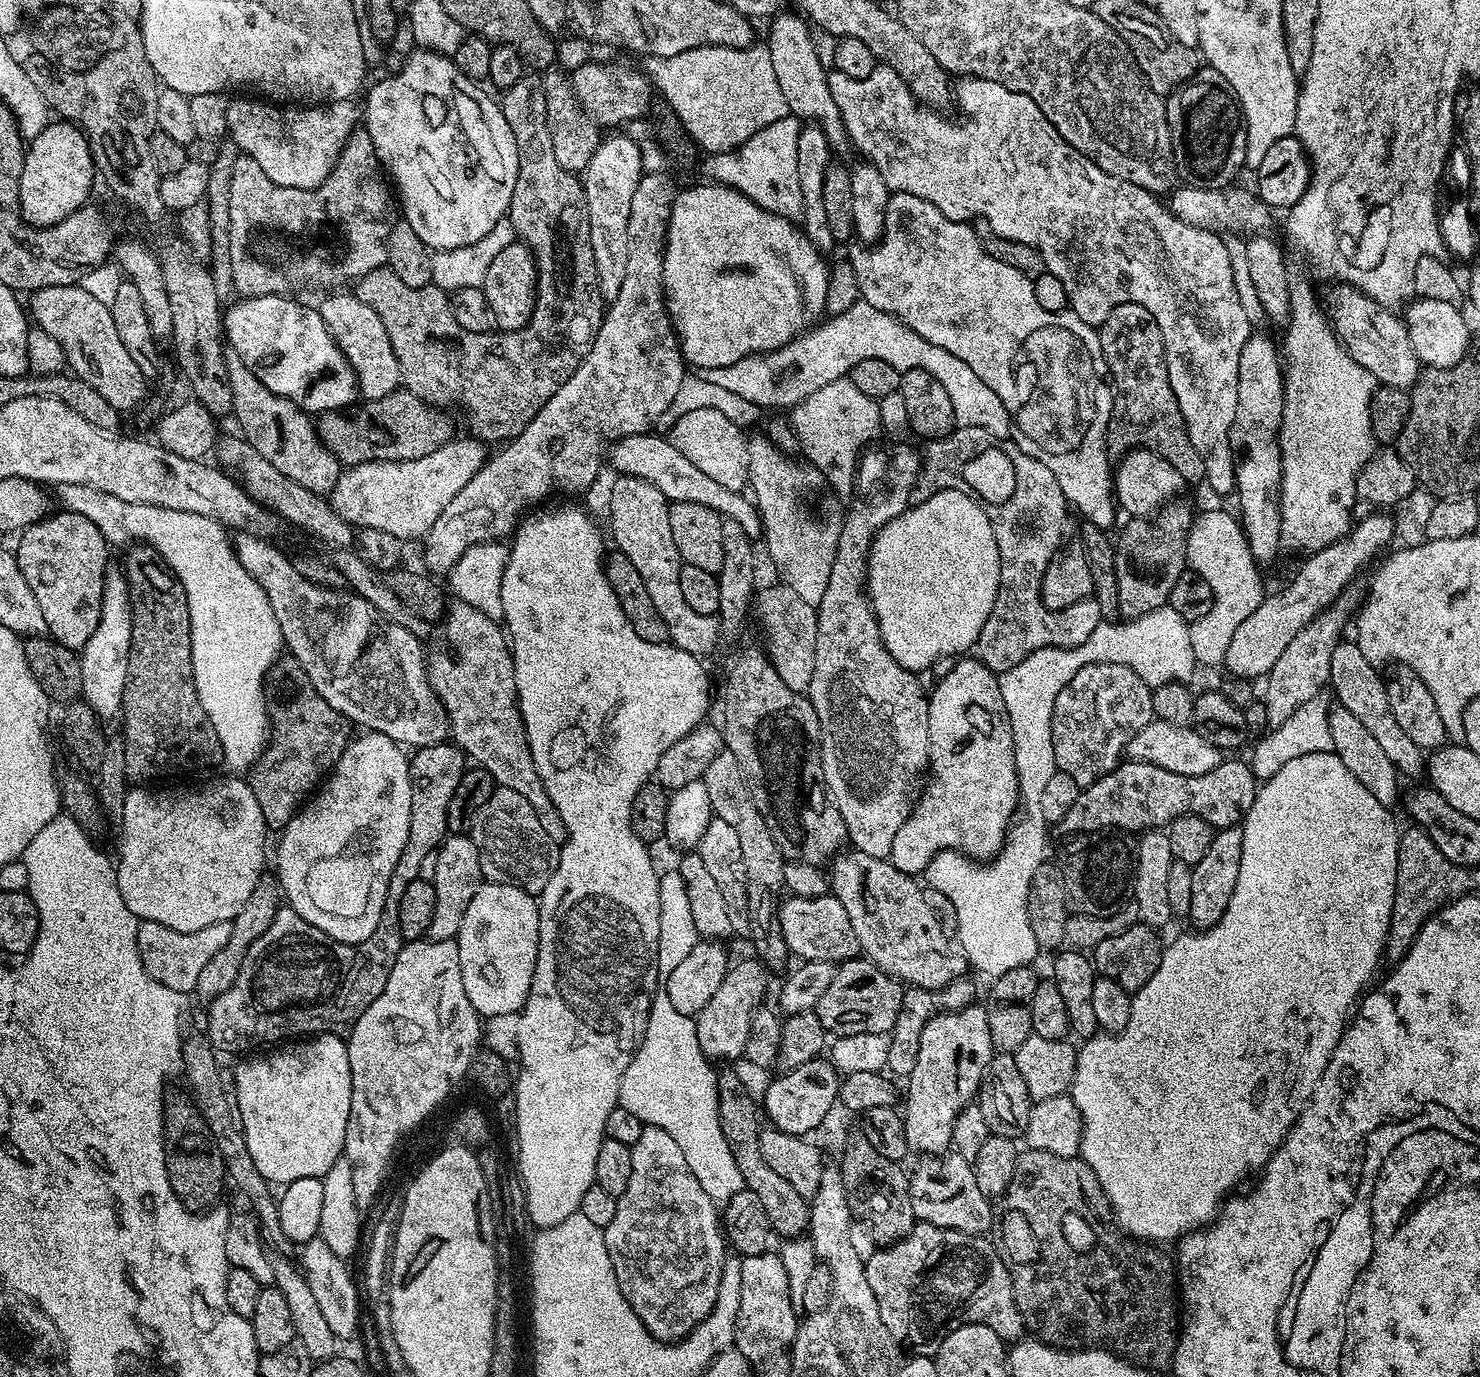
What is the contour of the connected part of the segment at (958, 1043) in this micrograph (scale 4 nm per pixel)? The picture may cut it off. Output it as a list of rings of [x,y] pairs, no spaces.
[[[973,1002],[956,1012],[943,1012],[942,1015],[926,1022],[926,1030],[922,1030],[922,1042],[918,1050],[918,1062],[914,1062],[914,1070],[906,1078],[908,1101],[905,1102],[904,1108],[902,1107],[906,1142],[913,1153],[944,1154],[949,1151],[956,1116],[967,1104],[977,1099],[984,1071],[993,1055],[988,1009],[983,1003],[980,1005],[979,1002]]]

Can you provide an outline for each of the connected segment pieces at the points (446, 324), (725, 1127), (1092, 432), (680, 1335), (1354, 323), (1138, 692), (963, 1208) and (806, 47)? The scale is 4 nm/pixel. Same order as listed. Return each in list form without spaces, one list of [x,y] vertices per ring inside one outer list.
[[[525,78],[518,81],[514,86],[507,88],[503,96],[504,100],[499,101],[500,109],[504,112],[506,126],[510,126],[510,134],[514,134],[514,142],[518,146],[518,178],[514,182],[514,194],[510,198],[506,219],[511,222],[512,229],[516,231],[517,237],[531,248],[532,256],[536,259],[536,305],[532,311],[530,322],[518,329],[517,332],[497,331],[495,334],[489,334],[470,333],[469,330],[460,328],[459,324],[452,324],[452,320],[424,320],[424,296],[420,296],[420,292],[415,292],[410,286],[406,286],[406,282],[402,282],[402,278],[398,278],[398,274],[394,274],[391,268],[387,266],[376,268],[373,272],[367,272],[361,280],[355,281],[354,284],[355,296],[362,302],[366,302],[370,306],[370,310],[374,310],[378,314],[378,318],[382,318],[382,326],[386,326],[386,334],[390,334],[390,346],[394,346],[394,358],[398,358],[403,387],[431,406],[461,404],[464,407],[465,414],[468,415],[468,428],[472,431],[469,433],[481,442],[489,442],[488,440],[507,442],[522,434],[522,430],[536,417],[538,410],[542,410],[542,406],[546,406],[546,402],[550,402],[552,395],[576,373],[580,361],[592,349],[592,344],[596,340],[598,321],[602,316],[602,308],[599,308],[599,306],[601,307],[601,298],[596,287],[594,250],[590,246],[590,226],[588,225],[588,207],[584,197],[584,185],[577,173],[562,170],[558,158],[554,158],[554,146],[550,142],[550,130],[546,118],[544,85],[539,79]]]
[[[721,1071],[719,1075],[717,1075],[716,1085],[720,1091],[718,1114],[720,1115],[722,1134],[726,1134],[726,1146],[730,1146],[738,1170],[742,1170],[744,1187],[749,1188],[754,1194],[758,1194],[758,1199],[762,1201],[762,1206],[766,1210],[766,1218],[770,1218],[770,1226],[777,1237],[800,1235],[803,1237],[808,1230],[809,1201],[804,1200],[802,1194],[798,1194],[798,1190],[794,1190],[794,1186],[790,1186],[790,1182],[786,1182],[786,1178],[781,1178],[781,1176],[766,1163],[766,1158],[762,1158],[762,1150],[760,1149],[762,1123],[760,1124],[761,1113],[758,1111],[757,1101],[755,1104],[755,1102],[748,1097],[748,1092],[744,1089],[743,1082],[732,1072],[723,1073]]]
[[[892,192],[889,195],[888,204],[884,207],[884,214],[886,222],[879,240],[871,245],[870,250],[865,251],[868,252],[865,256],[851,261],[853,270],[856,272],[859,295],[862,297],[863,303],[874,306],[883,312],[891,312],[893,316],[898,317],[902,323],[914,329],[922,338],[926,338],[926,342],[932,342],[934,346],[942,346],[942,350],[954,354],[954,358],[962,358],[962,362],[966,362],[966,366],[970,366],[970,370],[974,370],[974,374],[978,378],[982,378],[982,382],[986,382],[986,386],[990,386],[990,390],[994,390],[994,394],[998,394],[998,398],[1002,398],[1002,406],[1006,406],[1006,410],[1012,416],[1015,431],[1017,433],[1020,431],[1024,435],[1018,440],[1019,448],[1030,458],[1042,462],[1042,466],[1046,466],[1046,470],[1050,470],[1050,474],[1054,474],[1058,486],[1062,486],[1064,499],[1075,511],[1077,508],[1085,516],[1083,519],[1087,523],[1103,530],[1110,529],[1109,527],[1116,520],[1116,512],[1118,513],[1118,505],[1114,499],[1114,472],[1110,464],[1108,468],[1109,453],[1106,451],[1109,425],[1114,420],[1113,389],[1110,387],[1108,367],[1102,354],[1099,331],[1093,325],[1082,322],[1082,318],[1078,318],[1070,310],[1063,312],[1042,310],[1042,306],[1038,306],[1038,302],[1034,298],[1032,280],[1018,270],[1014,270],[1014,266],[1008,263],[1007,259],[1000,257],[999,260],[998,257],[991,256],[980,245],[980,240],[976,237],[971,223],[946,218],[946,214],[942,214],[942,210],[938,210],[938,206],[934,206],[922,198],[914,198],[914,194],[905,192]]]
[[[653,1124],[647,1125],[642,1130],[642,1134],[638,1134],[638,1142],[634,1142],[630,1147],[632,1150],[630,1183],[626,1185],[626,1190],[616,1201],[614,1222],[610,1222],[610,1226],[606,1226],[603,1229],[606,1250],[610,1254],[610,1262],[614,1266],[614,1274],[618,1278],[618,1286],[622,1290],[626,1302],[634,1310],[634,1314],[638,1314],[638,1318],[655,1340],[675,1342],[684,1339],[689,1332],[695,1330],[709,1316],[714,1302],[718,1300],[718,1286],[720,1285],[726,1259],[726,1253],[724,1253],[724,1248],[726,1252],[726,1238],[722,1233],[722,1222],[718,1217],[717,1205],[706,1194],[706,1190],[702,1190],[702,1186],[698,1186],[698,1178],[694,1178],[690,1166],[686,1166],[686,1154],[682,1154],[682,1149],[678,1147],[678,1142],[674,1142],[674,1138],[670,1138],[670,1134],[666,1134],[666,1130],[662,1130]]]
[[[1336,284],[1324,297],[1324,308],[1329,320],[1332,321],[1333,331],[1341,340],[1344,348],[1360,366],[1368,370],[1376,379],[1379,385],[1390,388],[1411,389],[1418,381],[1418,377],[1422,371],[1422,363],[1410,342],[1409,334],[1405,321],[1398,315],[1392,313],[1387,305],[1382,305],[1378,301],[1369,298],[1368,295],[1362,294],[1355,287],[1349,284]]]
[[[1091,664],[1082,666],[1074,678],[1058,694],[1054,702],[1054,714],[1052,715],[1052,741],[1054,742],[1054,758],[1059,771],[1070,774],[1074,782],[1081,786],[1087,786],[1097,776],[1104,776],[1116,769],[1124,756],[1124,748],[1146,726],[1154,719],[1152,715],[1152,689],[1130,670],[1121,664]]]
[[[955,1154],[939,1157],[940,1168],[920,1168],[911,1173],[908,1189],[912,1195],[912,1209],[917,1221],[933,1224],[941,1230],[965,1232],[971,1236],[984,1236],[992,1224],[989,1197],[978,1190],[975,1167]]]
[[[777,15],[771,21],[773,24],[768,32],[766,47],[770,54],[770,62],[774,62],[774,75],[778,78],[782,98],[786,98],[788,103],[788,111],[791,115],[800,117],[801,121],[818,122],[833,153],[849,151],[848,131],[842,122],[842,114],[834,102],[834,94],[830,94],[826,64],[824,68],[819,54],[816,53],[816,44],[808,33],[809,25],[799,15],[796,15],[797,17],[784,15]]]

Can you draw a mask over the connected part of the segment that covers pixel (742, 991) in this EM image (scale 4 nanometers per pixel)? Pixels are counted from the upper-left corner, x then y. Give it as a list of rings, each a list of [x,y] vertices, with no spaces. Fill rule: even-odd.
[[[759,959],[744,960],[741,964],[733,963],[722,978],[722,986],[702,1006],[695,1016],[698,1030],[698,1046],[702,1046],[709,1061],[740,1060],[746,1050],[746,1038],[750,1034],[752,1013],[761,1007],[764,987],[768,984],[769,969],[765,968]]]

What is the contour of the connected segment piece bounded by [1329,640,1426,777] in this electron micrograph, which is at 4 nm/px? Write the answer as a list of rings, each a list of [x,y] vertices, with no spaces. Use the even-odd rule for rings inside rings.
[[[1342,640],[1338,643],[1332,654],[1329,672],[1329,685],[1333,688],[1338,700],[1337,703],[1344,709],[1351,712],[1354,718],[1361,719],[1362,726],[1375,739],[1378,746],[1385,751],[1390,762],[1393,762],[1397,771],[1408,776],[1420,777],[1426,770],[1426,758],[1424,752],[1418,745],[1414,744],[1409,736],[1406,736],[1400,727],[1388,696],[1387,683],[1383,682],[1378,674],[1379,669],[1362,654],[1362,650],[1355,641]]]

